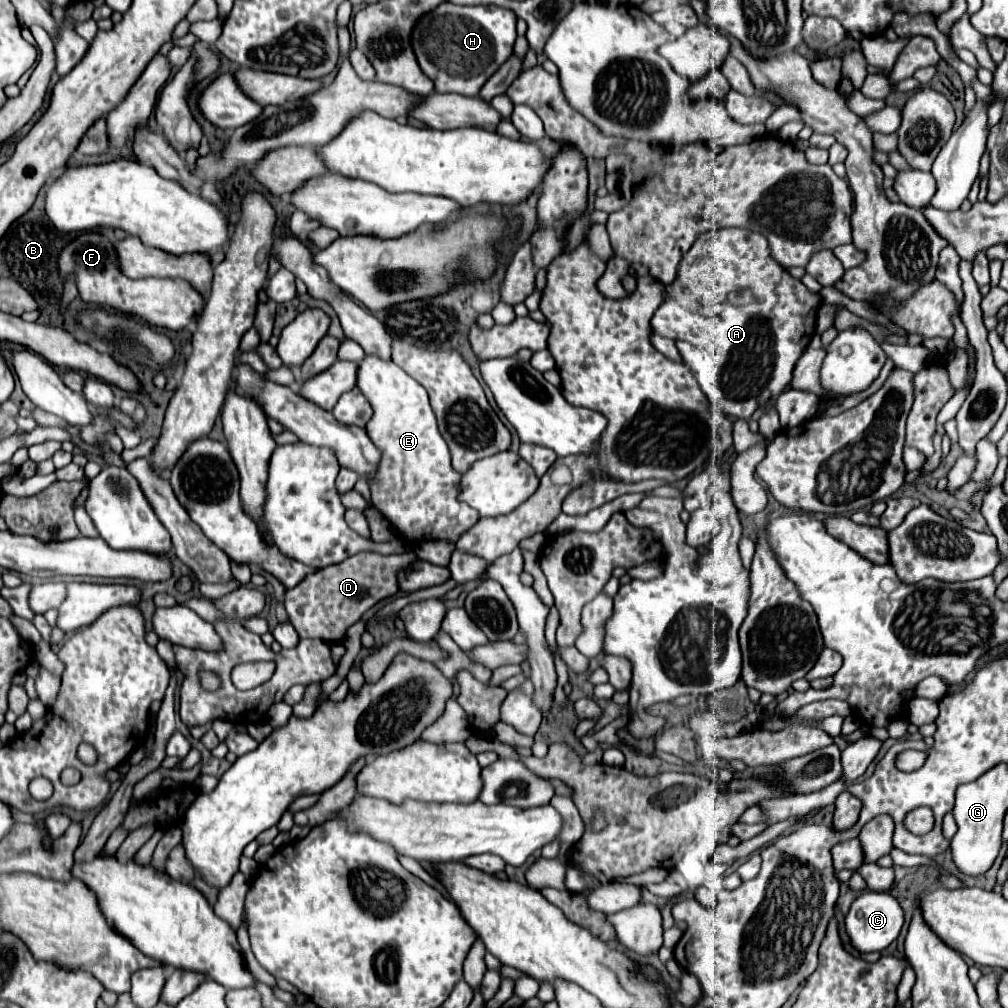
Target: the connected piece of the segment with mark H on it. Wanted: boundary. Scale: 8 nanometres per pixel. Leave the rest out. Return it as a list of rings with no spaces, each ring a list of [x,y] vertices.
[[[442,3],[424,13],[410,35],[420,69],[436,85],[436,91],[452,91],[474,97],[482,85],[512,55],[516,41],[516,15],[498,5],[452,5]]]

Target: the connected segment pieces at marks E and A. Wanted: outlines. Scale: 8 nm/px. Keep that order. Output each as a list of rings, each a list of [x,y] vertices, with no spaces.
[[[366,355],[360,361],[358,387],[374,409],[366,431],[382,451],[382,467],[378,467],[372,503],[408,543],[422,539],[458,541],[462,531],[468,531],[480,517],[472,507],[458,501],[460,473],[450,467],[450,451],[438,431],[426,389],[394,361],[384,361],[376,355]]]
[[[728,227],[702,235],[684,255],[676,281],[666,287],[666,299],[652,317],[652,329],[674,341],[690,341],[716,357],[714,371],[700,375],[704,393],[726,415],[750,419],[758,407],[788,389],[794,365],[812,339],[820,303],[822,297],[818,293],[810,293],[800,279],[794,279],[770,257],[770,245],[764,235],[742,227]]]

